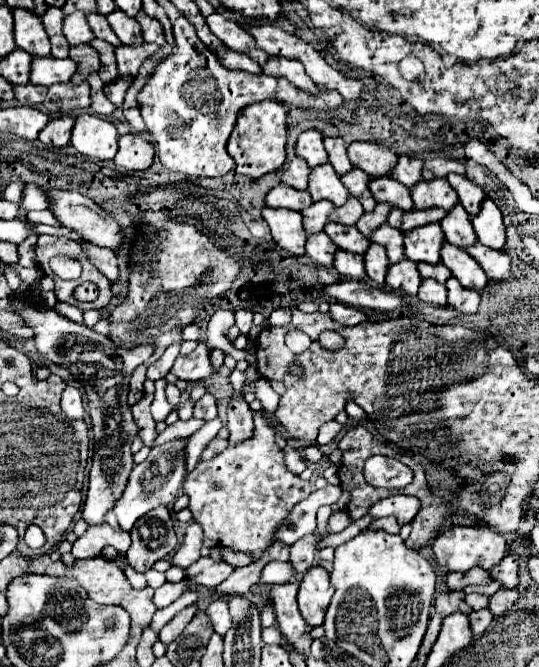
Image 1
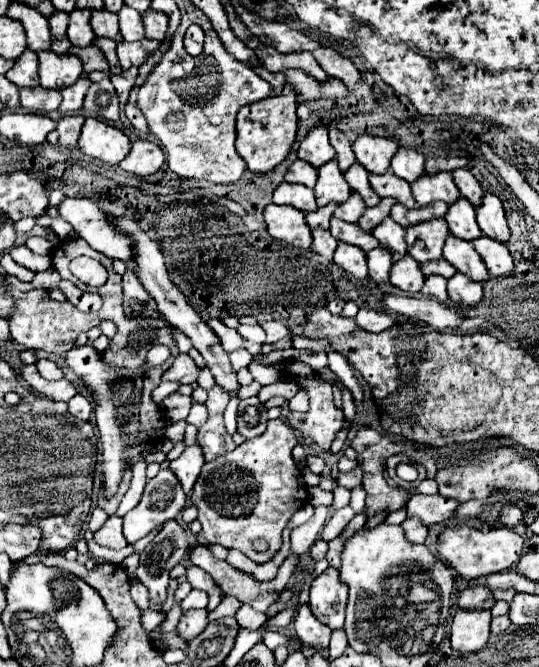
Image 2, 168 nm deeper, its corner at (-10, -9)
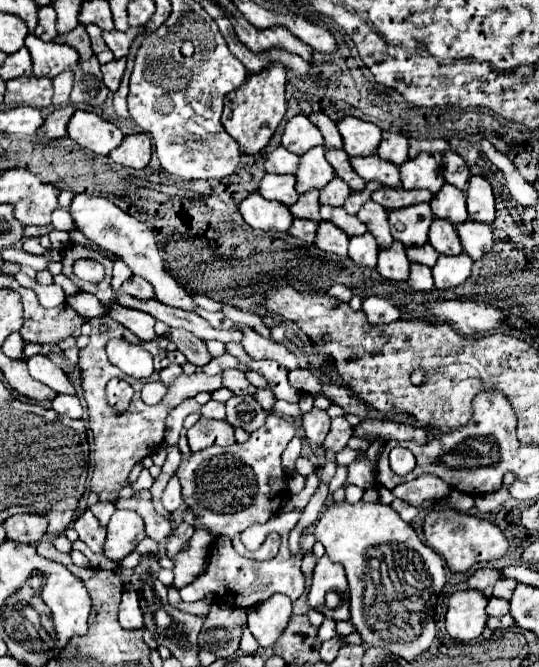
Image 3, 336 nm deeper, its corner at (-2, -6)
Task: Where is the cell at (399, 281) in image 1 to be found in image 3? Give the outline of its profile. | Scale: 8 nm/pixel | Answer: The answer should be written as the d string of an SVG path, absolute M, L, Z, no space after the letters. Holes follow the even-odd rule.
M392 242L390 248L382 248L378 254L378 274L392 282L406 282L410 274L410 262L406 258L406 248L400 242Z

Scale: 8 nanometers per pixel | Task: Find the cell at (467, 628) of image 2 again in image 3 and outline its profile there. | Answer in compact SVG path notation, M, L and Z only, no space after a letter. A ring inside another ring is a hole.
M462 590L450 598L446 630L452 640L470 642L482 634L488 620L488 614L484 612L486 602L488 600L476 590Z

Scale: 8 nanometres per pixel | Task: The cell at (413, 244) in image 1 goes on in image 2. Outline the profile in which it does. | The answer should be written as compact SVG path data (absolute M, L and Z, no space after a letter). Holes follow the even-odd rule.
M442 217L428 219L416 225L406 227L406 245L408 253L418 261L432 261L442 257L442 247L448 237L448 225Z

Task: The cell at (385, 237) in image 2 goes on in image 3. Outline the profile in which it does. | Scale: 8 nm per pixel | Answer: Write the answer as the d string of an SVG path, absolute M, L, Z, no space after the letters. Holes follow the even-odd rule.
M366 202L366 206L362 206L358 218L366 224L368 232L376 238L380 248L388 248L394 238L390 234L390 224L388 224L388 212L384 210L384 206L378 206L376 202Z

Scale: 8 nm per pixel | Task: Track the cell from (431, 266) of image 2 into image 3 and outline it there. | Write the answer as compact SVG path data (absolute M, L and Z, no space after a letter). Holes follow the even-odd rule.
M424 244L424 246L418 246L416 250L406 250L406 256L410 262L416 262L416 264L424 264L428 268L432 268L438 260L440 254L436 254L436 250L430 246L430 244Z

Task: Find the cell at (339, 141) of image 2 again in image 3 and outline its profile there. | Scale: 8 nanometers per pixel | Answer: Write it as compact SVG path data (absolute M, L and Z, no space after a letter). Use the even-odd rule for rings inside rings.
M318 112L318 114L310 114L308 116L318 128L320 128L320 132L322 132L322 136L324 136L324 146L326 148L336 148L336 150L340 150L342 148L342 136L340 136L340 132L338 132L338 126L336 126L336 122L332 122L326 114L322 114L322 112Z

